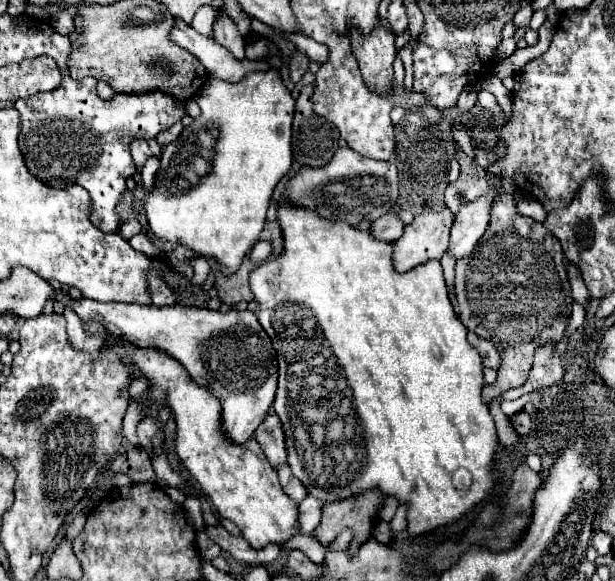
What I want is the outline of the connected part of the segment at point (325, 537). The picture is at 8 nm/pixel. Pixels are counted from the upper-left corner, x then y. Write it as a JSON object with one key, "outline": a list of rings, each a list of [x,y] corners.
{"outline":[[[375,487],[361,495],[353,495],[335,503],[325,503],[323,519],[321,525],[315,529],[315,537],[319,539],[319,543],[329,545],[345,527],[351,527],[353,541],[349,551],[355,553],[359,545],[371,537],[371,525],[383,499],[385,495]]]}

